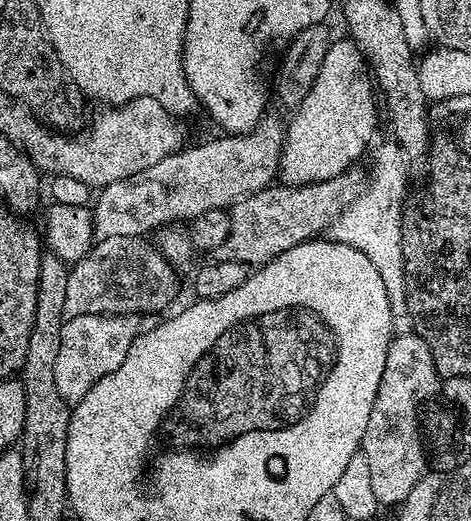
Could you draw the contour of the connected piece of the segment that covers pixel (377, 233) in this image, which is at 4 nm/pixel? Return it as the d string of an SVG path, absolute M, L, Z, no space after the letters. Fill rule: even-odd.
M389 142L379 145L378 152L374 155L374 175L372 171L372 178L363 187L362 194L356 197L356 201L352 201L352 205L348 205L348 209L344 209L330 222L328 235L333 242L352 245L352 249L360 249L364 253L364 257L368 257L368 261L372 261L372 265L376 265L376 269L379 271L380 277L384 277L384 285L388 289L388 301L391 309L394 310L395 328L406 329L410 327L410 314L408 313L408 301L406 300L406 267L402 263L402 208L408 199L408 196L406 196L406 167L408 167L408 163L407 160L402 158L402 150L398 148L397 142Z

